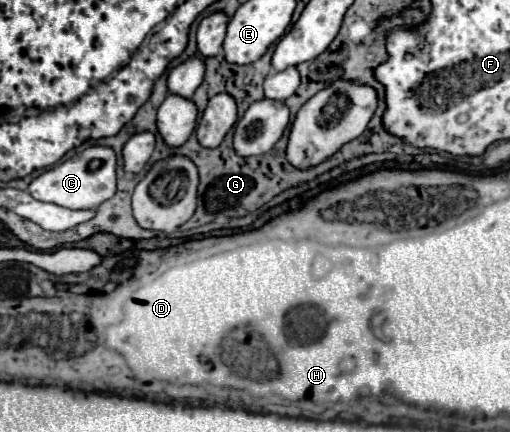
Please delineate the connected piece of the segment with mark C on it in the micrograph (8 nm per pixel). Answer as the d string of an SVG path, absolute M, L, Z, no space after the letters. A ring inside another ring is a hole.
M92 145L74 157L68 157L60 165L38 175L30 185L28 193L38 201L56 203L66 209L90 209L98 207L116 193L116 155L110 147Z

